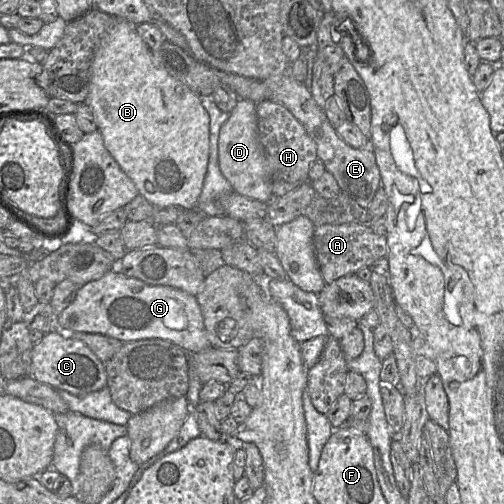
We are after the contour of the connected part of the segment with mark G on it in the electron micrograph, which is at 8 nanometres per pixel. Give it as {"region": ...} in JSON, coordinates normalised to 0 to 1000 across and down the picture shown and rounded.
{"region":[[[214,538],[200,552],[161,567],[147,595],[109,631],[133,659],[196,661],[244,679],[313,671],[341,679],[371,700],[401,696],[419,687],[389,587],[339,567],[296,565],[236,538]]]}

